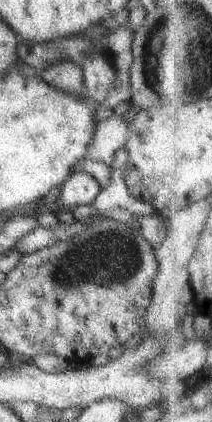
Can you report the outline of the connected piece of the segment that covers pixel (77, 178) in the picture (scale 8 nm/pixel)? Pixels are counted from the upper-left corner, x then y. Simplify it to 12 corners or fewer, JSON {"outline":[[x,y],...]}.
{"outline":[[85,171],[60,187],[56,204],[64,210],[89,206],[101,191]]}

